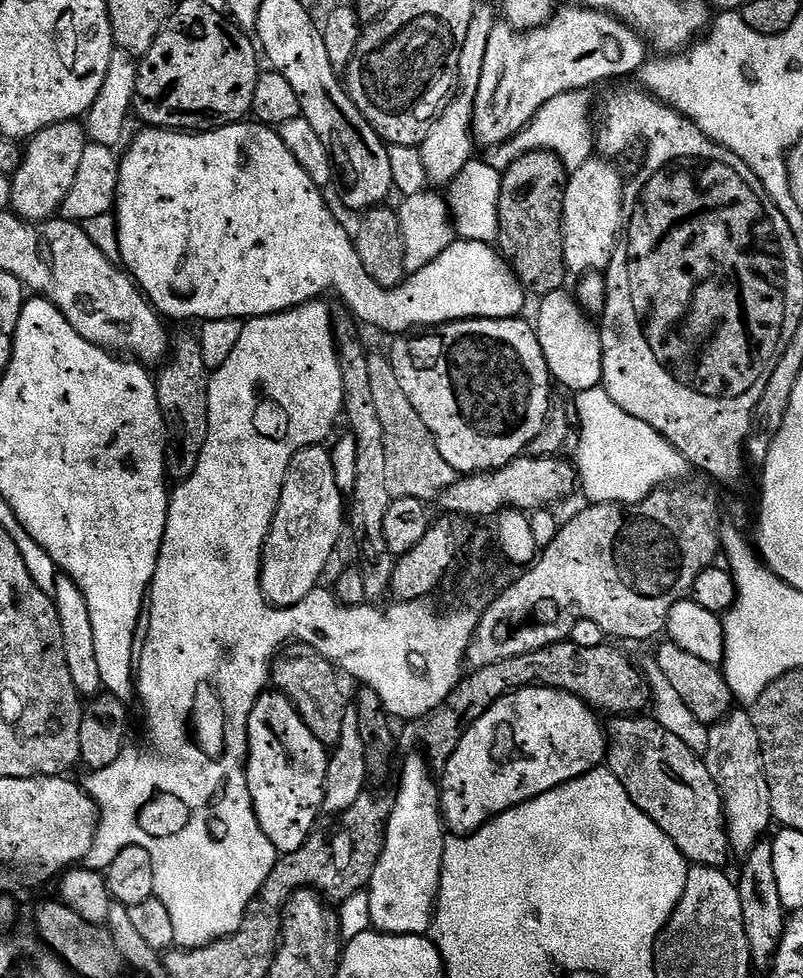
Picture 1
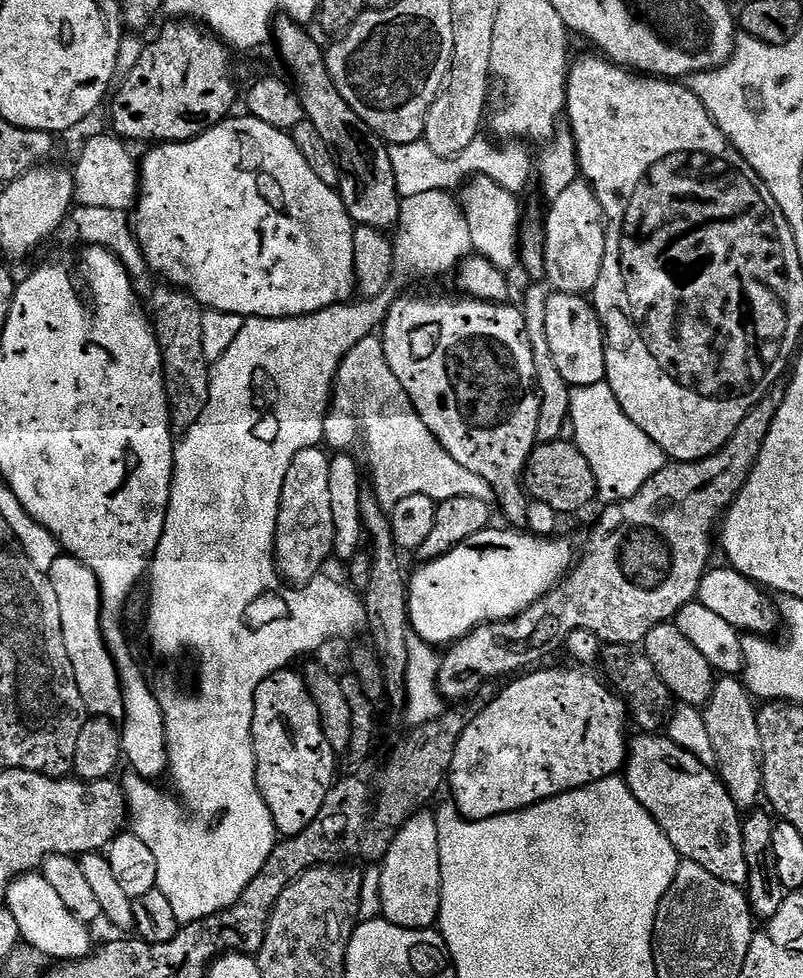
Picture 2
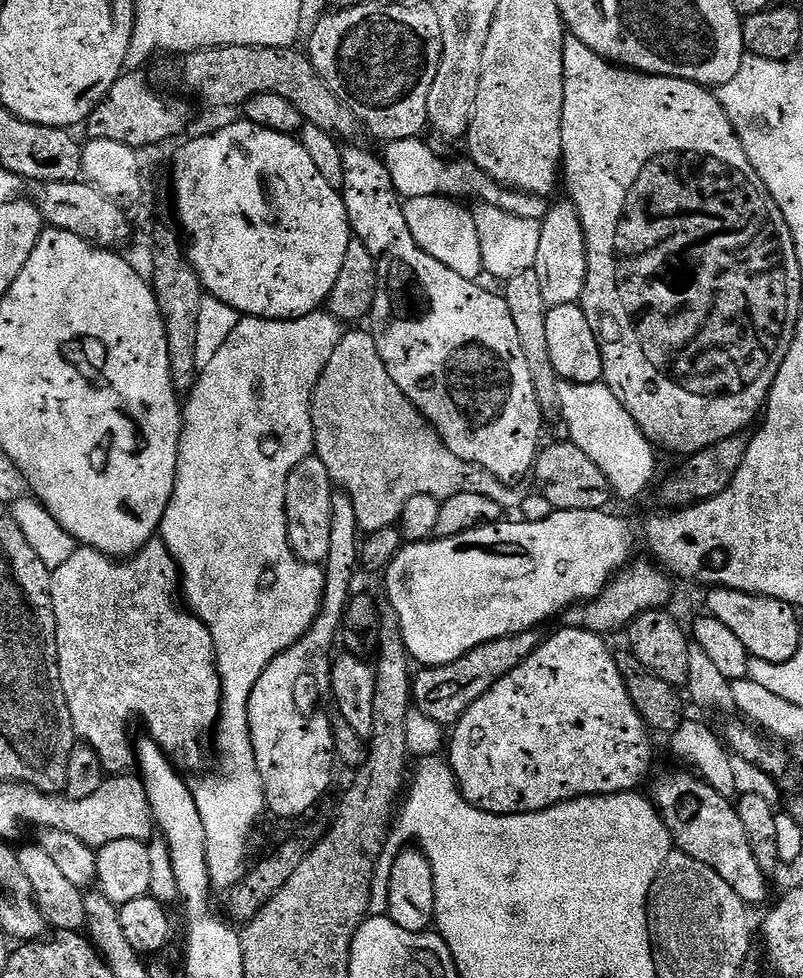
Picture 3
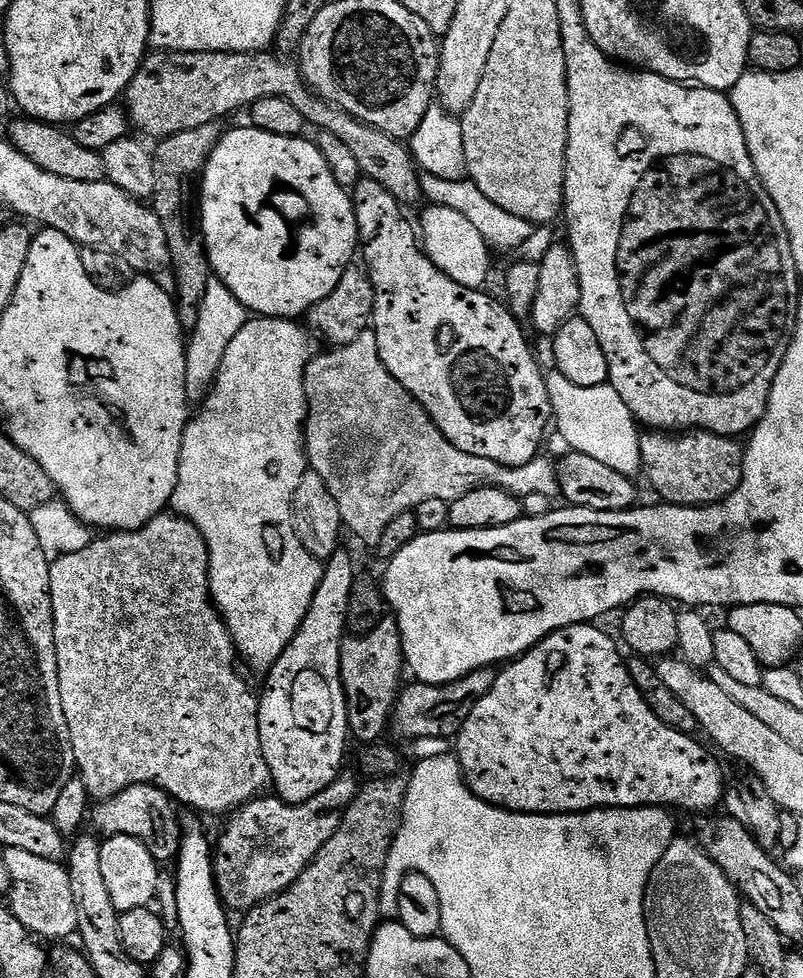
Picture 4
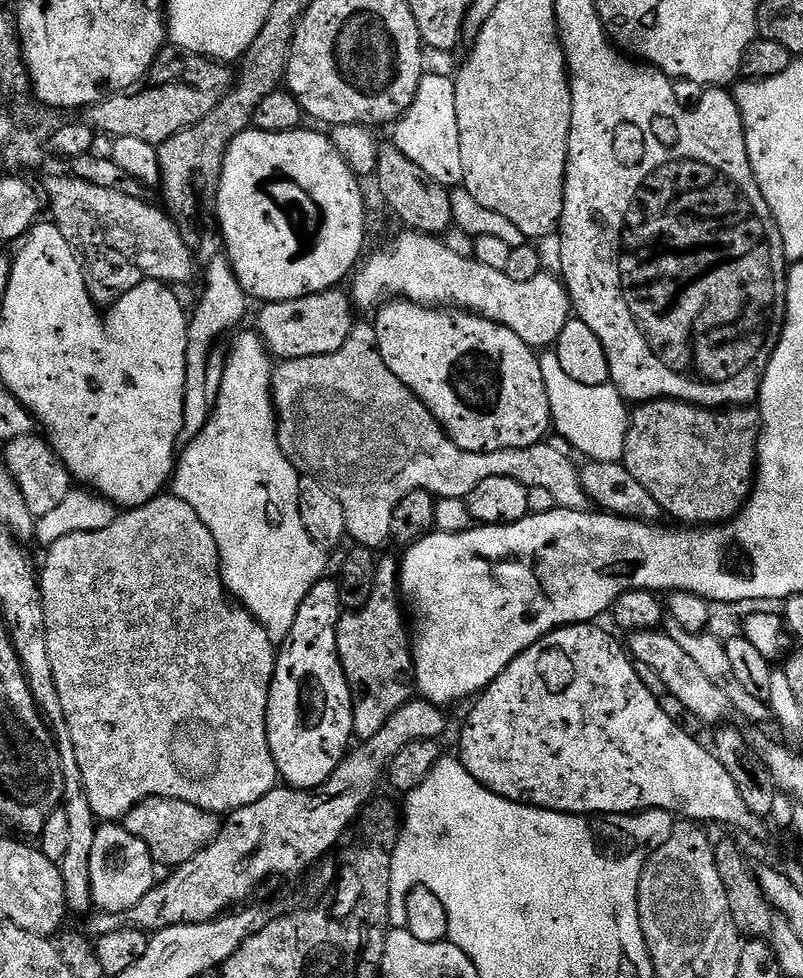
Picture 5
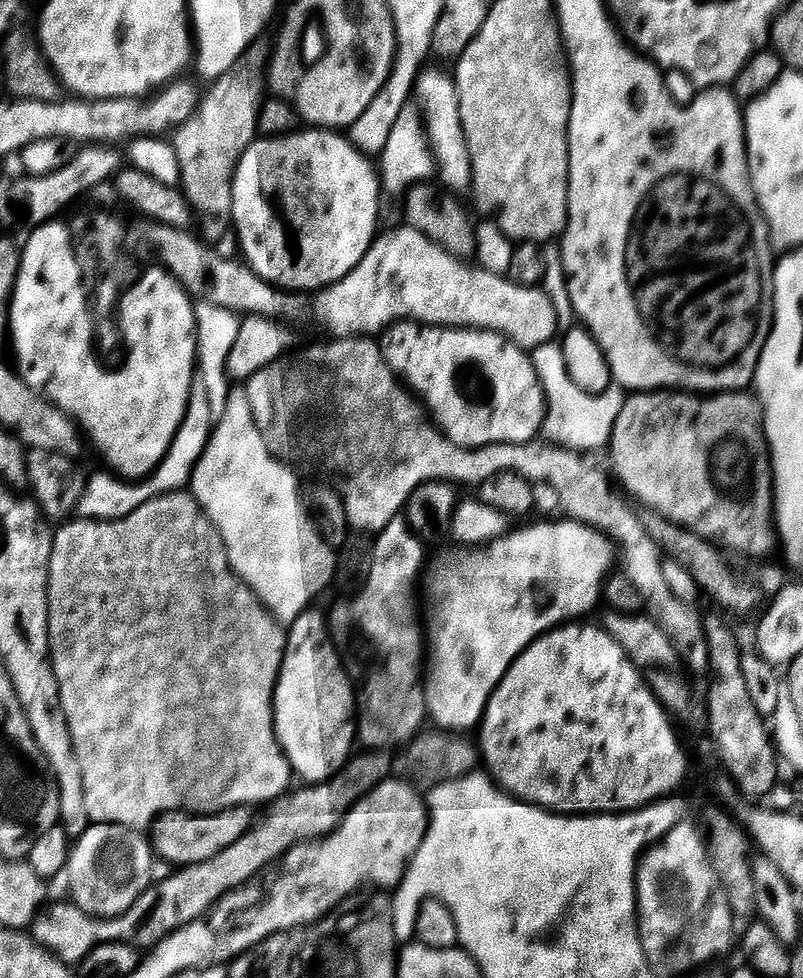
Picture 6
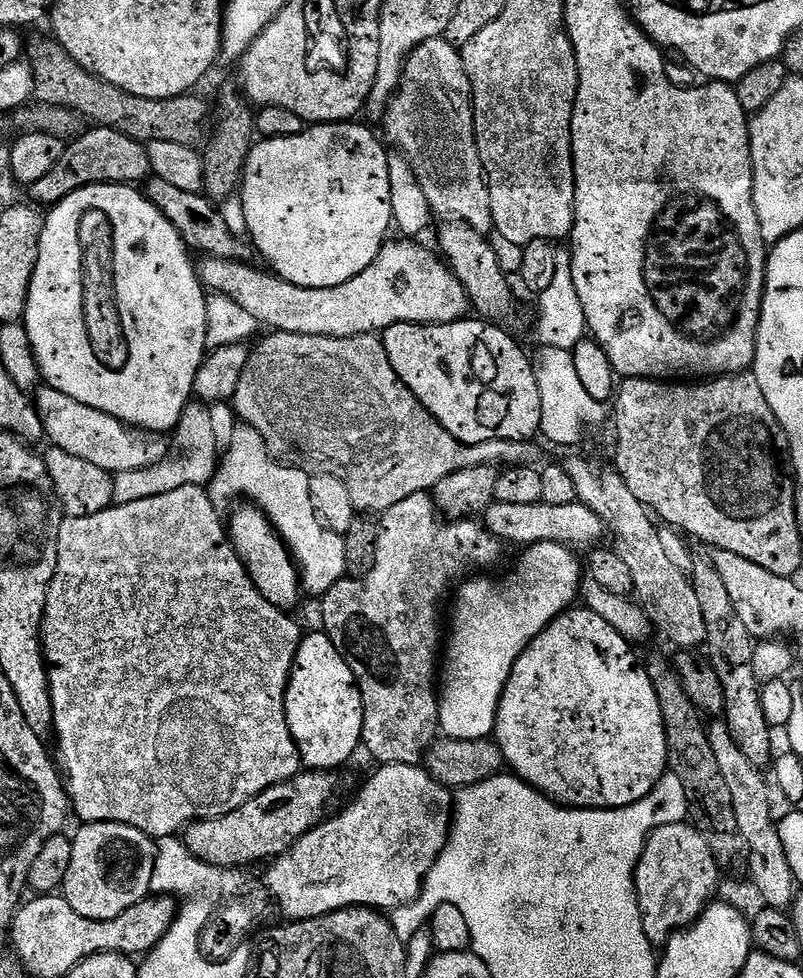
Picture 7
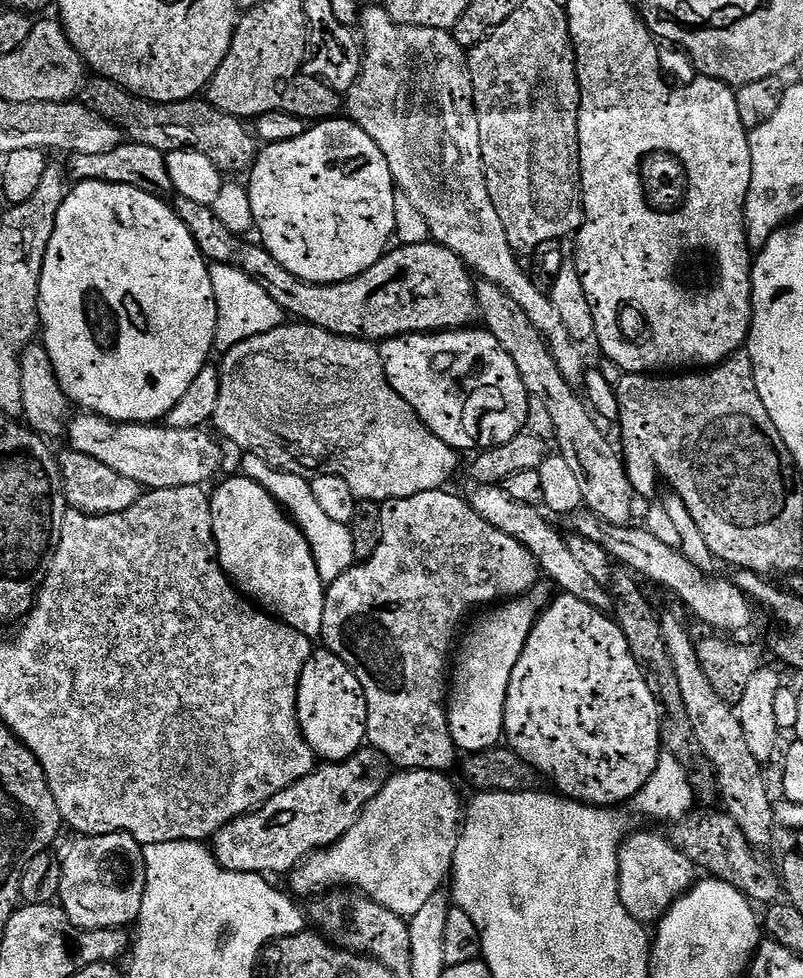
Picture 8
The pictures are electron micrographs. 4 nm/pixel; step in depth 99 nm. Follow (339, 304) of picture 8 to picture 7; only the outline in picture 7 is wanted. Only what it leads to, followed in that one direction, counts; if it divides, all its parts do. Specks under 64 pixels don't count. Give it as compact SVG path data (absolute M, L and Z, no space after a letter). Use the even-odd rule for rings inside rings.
M153 175L147 181L146 195L151 204L158 206L158 210L162 210L162 214L170 222L170 226L174 226L174 230L178 230L178 234L184 240L184 245L193 253L200 252L201 257L213 256L223 260L241 262L252 260L251 256L254 256L254 252L249 241L235 237L230 232L221 209L216 204L212 205L207 200L207 195L190 190L181 190L178 186L173 186L171 182L166 182L158 175Z

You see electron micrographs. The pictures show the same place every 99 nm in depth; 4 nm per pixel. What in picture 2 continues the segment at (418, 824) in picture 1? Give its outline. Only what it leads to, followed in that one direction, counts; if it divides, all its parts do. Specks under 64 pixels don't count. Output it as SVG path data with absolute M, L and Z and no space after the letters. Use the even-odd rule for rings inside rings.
M417 810L398 830L381 870L383 919L403 928L431 929L440 918L442 870L438 854L438 826L431 811Z

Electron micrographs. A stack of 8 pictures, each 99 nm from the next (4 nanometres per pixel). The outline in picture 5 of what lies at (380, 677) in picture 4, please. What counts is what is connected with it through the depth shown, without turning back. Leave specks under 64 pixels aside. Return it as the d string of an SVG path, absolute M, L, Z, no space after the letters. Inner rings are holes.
M381 559L376 566L374 590L366 602L366 606L348 610L341 615L336 627L336 645L340 655L340 665L352 691L352 731L360 740L369 740L390 722L390 714L407 704L414 696L414 648L408 645L408 628L404 625L406 612L400 609L402 592L398 585L402 580L402 568L392 560Z

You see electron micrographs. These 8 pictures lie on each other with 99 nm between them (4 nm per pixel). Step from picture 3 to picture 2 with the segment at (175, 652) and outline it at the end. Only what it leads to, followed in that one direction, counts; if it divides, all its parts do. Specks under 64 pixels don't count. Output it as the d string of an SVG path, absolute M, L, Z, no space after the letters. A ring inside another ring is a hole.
M61 554L48 572L48 578L58 594L58 610L62 610L62 634L66 638L66 654L70 654L70 666L74 666L74 678L82 694L85 709L92 716L107 716L116 722L124 715L120 679L116 673L116 663L104 641L101 628L102 605L100 603L100 583L95 574L73 556Z

